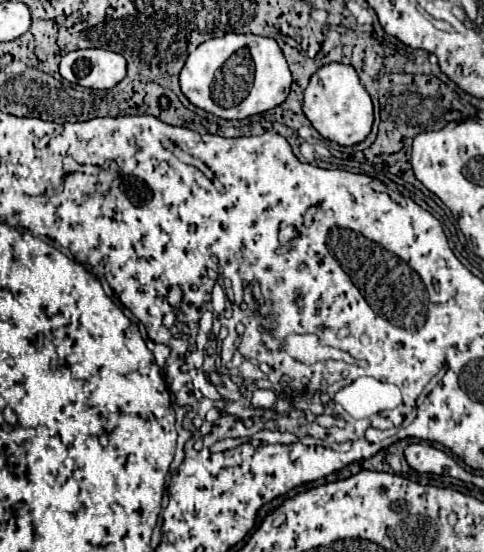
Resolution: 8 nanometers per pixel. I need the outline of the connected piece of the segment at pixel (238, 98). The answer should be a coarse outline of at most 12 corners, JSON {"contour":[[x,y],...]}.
{"contour":[[277,41],[201,43],[181,91],[223,119],[281,105],[291,71]]}

